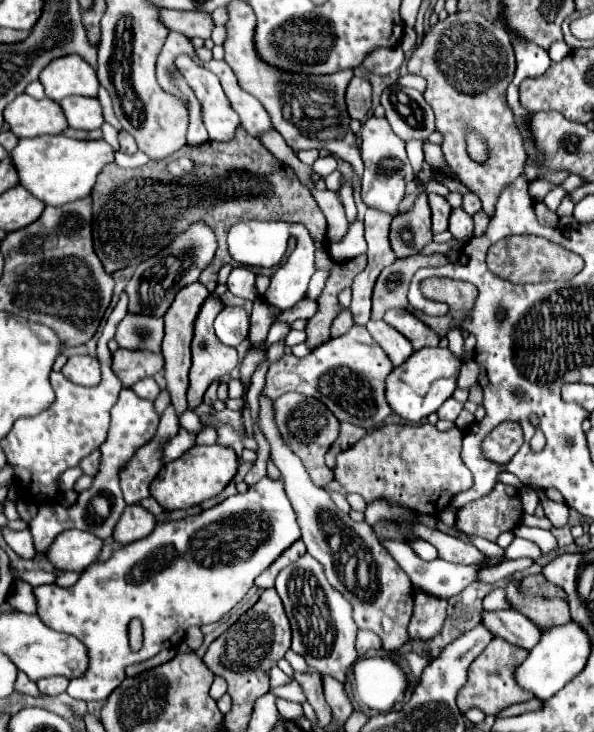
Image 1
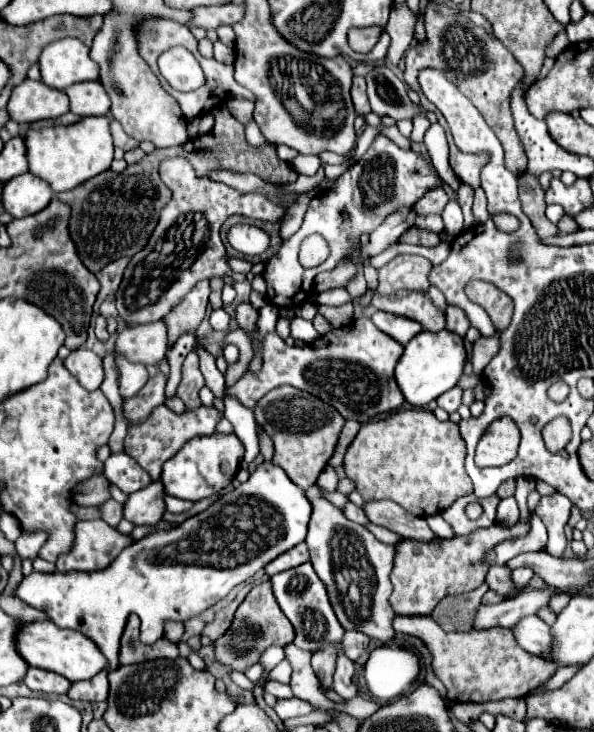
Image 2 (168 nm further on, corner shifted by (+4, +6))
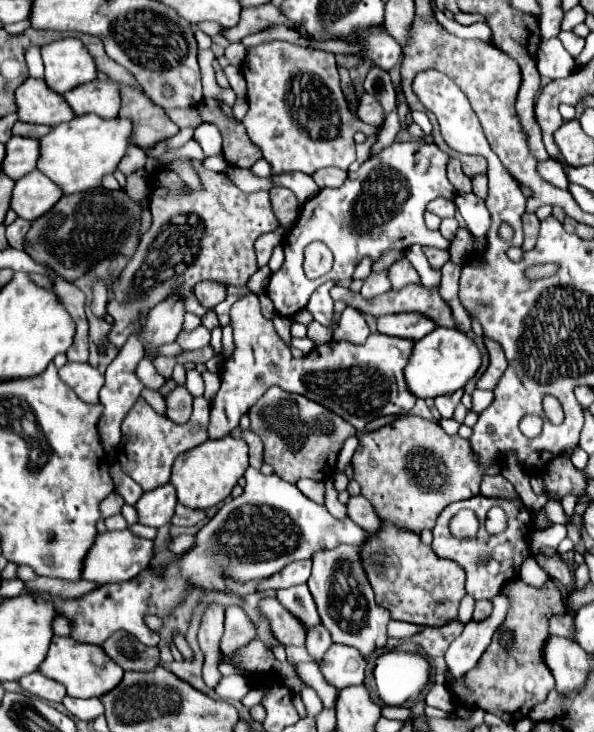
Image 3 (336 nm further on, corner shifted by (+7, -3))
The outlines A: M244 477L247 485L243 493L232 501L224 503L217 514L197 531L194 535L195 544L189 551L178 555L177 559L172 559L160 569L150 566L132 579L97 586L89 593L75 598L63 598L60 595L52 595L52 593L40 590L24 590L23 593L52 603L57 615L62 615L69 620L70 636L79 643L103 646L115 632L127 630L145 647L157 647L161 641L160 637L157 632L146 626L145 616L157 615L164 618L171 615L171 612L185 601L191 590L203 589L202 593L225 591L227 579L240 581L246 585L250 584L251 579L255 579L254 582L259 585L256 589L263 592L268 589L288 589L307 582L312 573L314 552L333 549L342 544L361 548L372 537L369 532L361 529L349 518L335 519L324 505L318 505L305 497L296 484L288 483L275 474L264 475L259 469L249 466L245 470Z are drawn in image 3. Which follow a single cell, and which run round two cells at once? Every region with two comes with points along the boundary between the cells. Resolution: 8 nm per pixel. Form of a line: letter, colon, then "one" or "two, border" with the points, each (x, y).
A: two, border (311, 560), (306, 558), (292, 561), (276, 572), (256, 581)

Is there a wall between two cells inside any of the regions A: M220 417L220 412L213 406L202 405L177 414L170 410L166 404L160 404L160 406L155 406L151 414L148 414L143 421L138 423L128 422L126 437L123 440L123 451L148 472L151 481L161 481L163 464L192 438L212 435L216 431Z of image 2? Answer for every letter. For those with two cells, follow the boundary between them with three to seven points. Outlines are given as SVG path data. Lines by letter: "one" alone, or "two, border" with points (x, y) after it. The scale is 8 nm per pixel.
A: one

